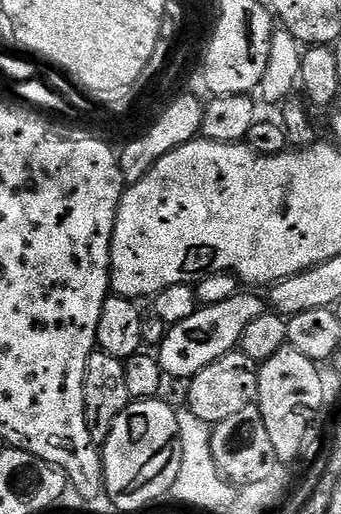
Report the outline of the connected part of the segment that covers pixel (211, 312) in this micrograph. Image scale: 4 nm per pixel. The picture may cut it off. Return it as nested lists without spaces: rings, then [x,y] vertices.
[[[239,291],[235,297],[227,301],[219,301],[219,305],[198,306],[197,311],[187,320],[179,321],[165,332],[160,347],[156,348],[157,360],[161,362],[162,372],[173,379],[188,381],[199,373],[199,369],[207,369],[211,361],[219,361],[227,352],[234,350],[241,341],[244,329],[256,317],[266,314],[267,303],[253,294]]]

